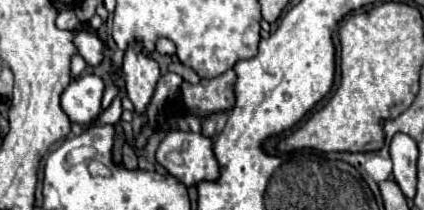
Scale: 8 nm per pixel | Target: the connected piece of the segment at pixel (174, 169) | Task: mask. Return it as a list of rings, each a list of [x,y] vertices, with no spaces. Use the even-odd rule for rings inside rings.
[[[172,130],[162,140],[156,152],[158,164],[162,164],[174,178],[182,184],[198,184],[200,180],[216,180],[218,178],[218,162],[212,152],[212,140],[184,130]],[[170,152],[178,152],[182,162],[170,160]]]

